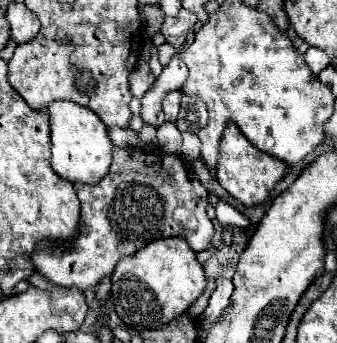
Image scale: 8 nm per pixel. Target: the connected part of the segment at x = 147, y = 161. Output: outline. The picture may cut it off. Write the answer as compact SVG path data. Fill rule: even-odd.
M114 148L114 158L110 172L104 176L104 180L96 186L86 184L74 184L76 196L82 202L82 214L80 214L80 228L76 240L66 246L64 250L58 246L50 246L48 242L40 242L34 250L34 266L38 272L42 272L48 280L56 282L58 286L72 286L80 290L96 288L102 278L110 276L114 266L120 262L120 258L134 256L142 246L158 240L158 238L170 238L180 236L186 238L190 248L194 252L202 252L210 246L214 236L214 226L210 218L206 216L206 204L208 194L206 188L200 184L200 180L186 168L184 160L178 154L168 154L160 148L148 150L148 148Z

